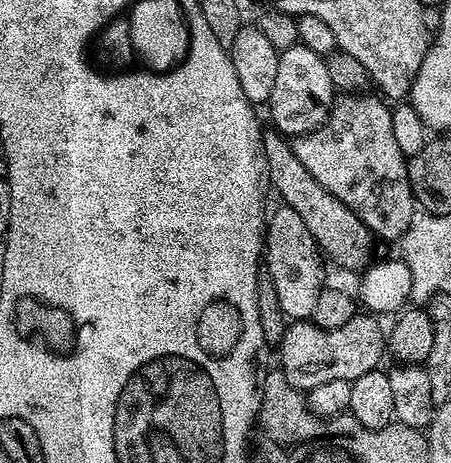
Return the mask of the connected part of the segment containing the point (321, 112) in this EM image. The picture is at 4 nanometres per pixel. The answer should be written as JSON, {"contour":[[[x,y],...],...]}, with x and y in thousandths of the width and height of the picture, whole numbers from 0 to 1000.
{"contour":[[[665,97],[621,112],[619,151],[592,225],[612,281],[634,296],[676,292],[721,268],[741,220],[743,190],[716,121]]]}

